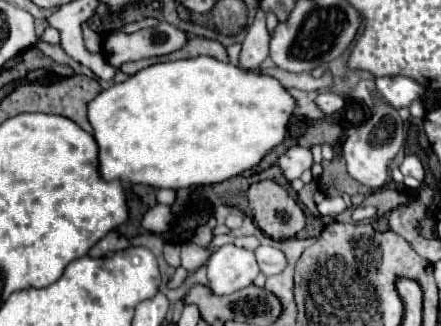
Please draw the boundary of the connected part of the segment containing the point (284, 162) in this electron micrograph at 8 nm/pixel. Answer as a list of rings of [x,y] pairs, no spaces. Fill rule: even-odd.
[[[294,146],[290,148],[284,156],[278,158],[278,166],[282,168],[284,176],[288,180],[294,180],[294,178],[300,178],[300,174],[308,168],[312,168],[312,152],[308,148],[302,148],[302,146]]]

